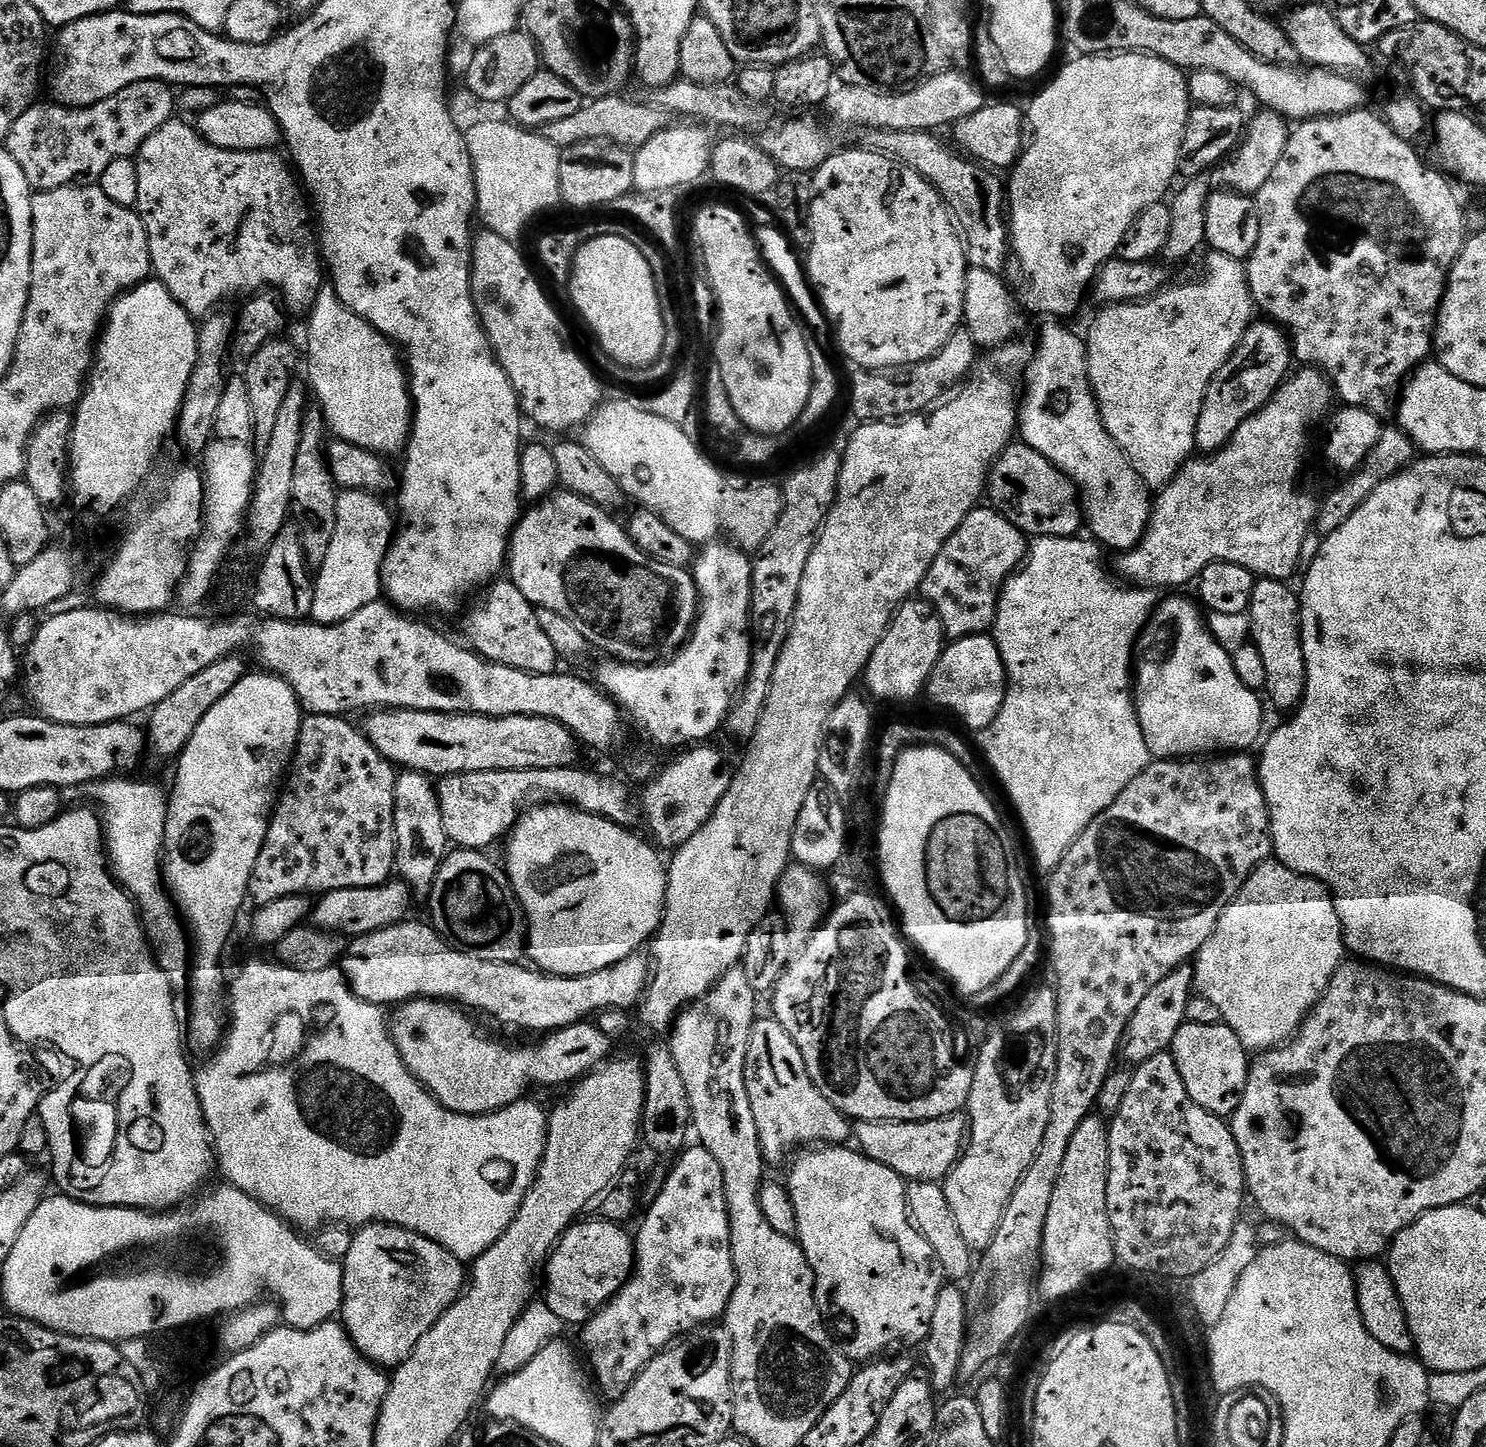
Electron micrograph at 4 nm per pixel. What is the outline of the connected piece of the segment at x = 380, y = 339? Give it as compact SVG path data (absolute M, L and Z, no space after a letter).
M331 286L321 287L310 315L306 372L308 368L308 380L320 399L319 407L326 417L331 435L335 439L357 444L368 452L403 453L412 430L414 405L410 395L410 380L396 345L370 322L347 308Z

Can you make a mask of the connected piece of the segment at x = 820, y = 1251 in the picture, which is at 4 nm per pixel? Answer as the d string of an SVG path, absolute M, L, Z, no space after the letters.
M820 1146L815 1150L808 1150L797 1155L795 1160L796 1165L789 1170L786 1183L788 1193L798 1214L798 1243L806 1254L816 1279L816 1305L820 1307L820 1313L823 1314L825 1321L831 1322L833 1325L835 1325L834 1323L840 1324L838 1343L845 1356L853 1362L871 1362L883 1357L885 1353L892 1350L887 1350L887 1348L892 1348L895 1344L917 1343L916 1345L919 1345L927 1340L928 1331L930 1330L930 1318L934 1318L934 1302L938 1302L938 1294L946 1283L946 1277L938 1258L934 1254L934 1246L930 1246L930 1242L926 1242L926 1238L912 1223L908 1210L908 1184L906 1181L897 1172L890 1170L890 1166L882 1166L882 1162L874 1162L859 1150L851 1152L848 1146Z

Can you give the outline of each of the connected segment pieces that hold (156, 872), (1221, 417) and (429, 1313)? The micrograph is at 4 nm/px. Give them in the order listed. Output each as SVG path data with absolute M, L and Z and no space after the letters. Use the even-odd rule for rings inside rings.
M109 778L98 780L91 785L90 791L94 799L100 803L99 815L104 825L104 839L108 853L108 863L116 881L125 892L136 901L140 913L140 922L144 925L144 933L148 936L148 944L162 971L169 974L187 973L190 968L190 936L167 887L162 871L162 853L164 835L166 834L166 814L168 813L169 793L164 792L156 784L143 784L136 778Z
M1249 327L1234 354L1229 355L1220 371L1212 377L1208 393L1204 396L1202 414L1196 427L1196 446L1203 450L1220 450L1237 435L1247 419L1263 410L1276 395L1289 375L1288 367L1294 364L1289 349L1264 348L1260 352L1260 332ZM1289 356L1289 357L1288 357ZM1288 372L1288 373L1287 373ZM1285 375L1285 376L1284 376Z
M365 1224L353 1235L350 1242L350 1254L342 1261L344 1270L344 1302L342 1305L342 1323L353 1346L358 1349L367 1360L385 1369L395 1370L401 1364L405 1364L415 1352L416 1347L422 1342L424 1335L434 1327L448 1312L449 1306L455 1302L466 1287L466 1264L459 1256L455 1256L450 1250L446 1250L441 1244L436 1244L430 1238L426 1238L417 1232L411 1232L405 1228L399 1228L396 1224Z

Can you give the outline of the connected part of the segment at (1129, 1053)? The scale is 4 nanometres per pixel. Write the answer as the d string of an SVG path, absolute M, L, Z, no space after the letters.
M1187 963L1166 974L1166 978L1162 978L1162 982L1158 982L1158 986L1154 986L1154 990L1146 994L1146 998L1142 998L1138 1010L1134 1010L1134 1018L1130 1018L1122 1041L1122 1056L1125 1056L1132 1066L1145 1064L1150 1058L1171 1049L1174 1034L1178 1034L1180 1027L1186 1023L1187 1004L1194 997L1195 982L1195 967Z

